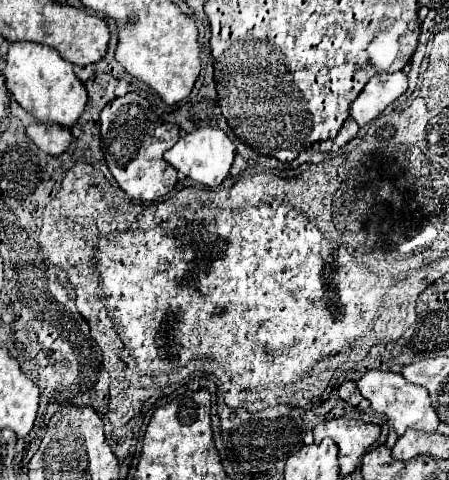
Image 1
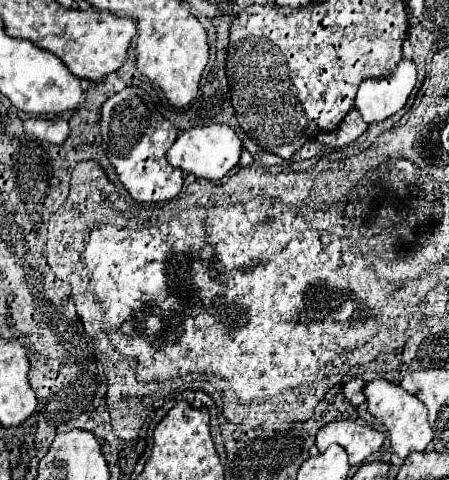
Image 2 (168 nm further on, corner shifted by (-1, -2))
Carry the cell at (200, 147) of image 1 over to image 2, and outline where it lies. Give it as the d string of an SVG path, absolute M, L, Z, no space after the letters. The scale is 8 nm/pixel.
M205 125L183 131L167 151L167 161L173 167L179 167L185 175L193 173L209 181L219 181L227 171L231 171L237 165L239 155L241 155L241 141L229 125Z

